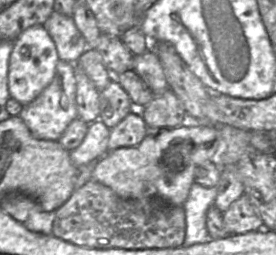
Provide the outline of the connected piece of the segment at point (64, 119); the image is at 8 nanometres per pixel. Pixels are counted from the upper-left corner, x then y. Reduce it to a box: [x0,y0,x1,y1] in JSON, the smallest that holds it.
[18,62,77,141]

